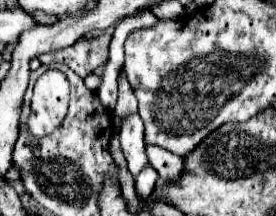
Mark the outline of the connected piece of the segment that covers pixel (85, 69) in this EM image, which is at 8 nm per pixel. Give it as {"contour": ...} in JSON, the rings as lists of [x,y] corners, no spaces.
{"contour":[[[101,33],[95,37],[85,37],[81,43],[75,43],[73,47],[65,47],[59,51],[51,51],[45,55],[39,55],[41,63],[65,63],[69,65],[79,77],[87,77],[93,73],[99,65],[107,61],[109,53],[109,33]]]}

